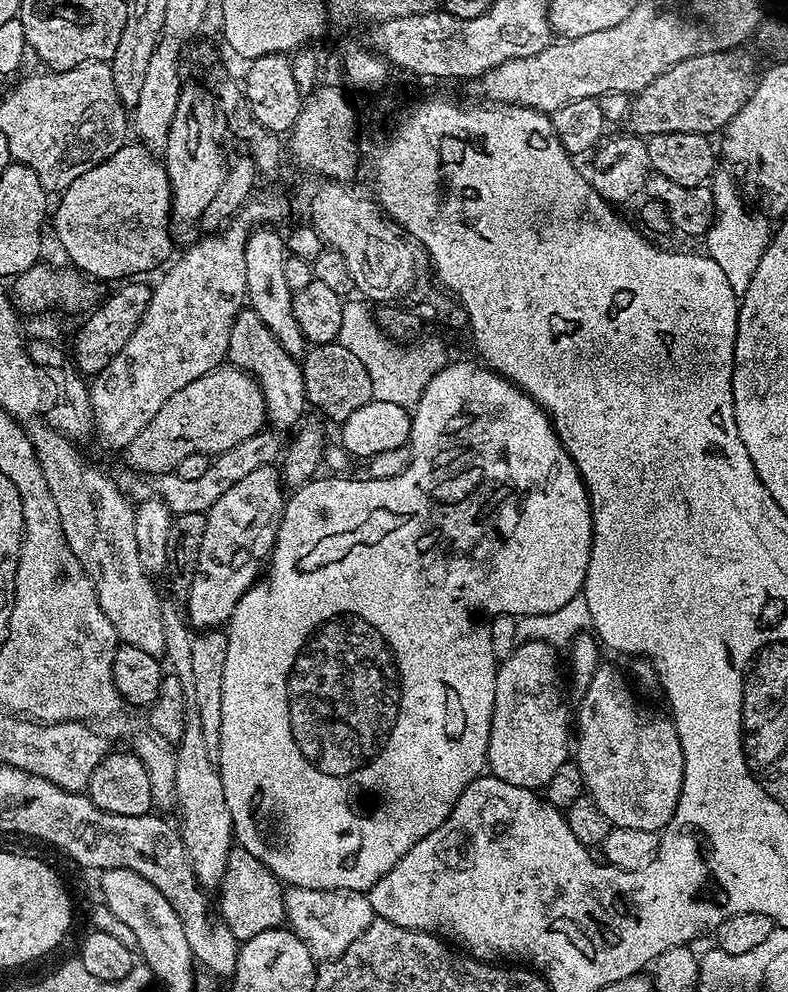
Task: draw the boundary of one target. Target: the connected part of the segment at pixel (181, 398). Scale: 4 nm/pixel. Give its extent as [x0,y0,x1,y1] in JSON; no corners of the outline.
[122,362,268,476]

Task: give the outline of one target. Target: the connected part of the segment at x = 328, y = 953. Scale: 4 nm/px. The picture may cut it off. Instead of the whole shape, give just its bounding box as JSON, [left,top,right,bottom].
[283,888,374,962]

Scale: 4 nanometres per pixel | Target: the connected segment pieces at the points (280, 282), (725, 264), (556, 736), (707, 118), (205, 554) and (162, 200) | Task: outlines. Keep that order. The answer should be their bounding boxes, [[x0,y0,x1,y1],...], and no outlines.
[[246,226,306,357],[702,170,770,294],[487,639,570,790],[626,49,758,138],[186,466,286,630],[54,142,174,282]]

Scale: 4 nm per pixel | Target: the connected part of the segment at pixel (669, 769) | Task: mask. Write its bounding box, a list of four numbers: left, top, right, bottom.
[574,662,684,833]

